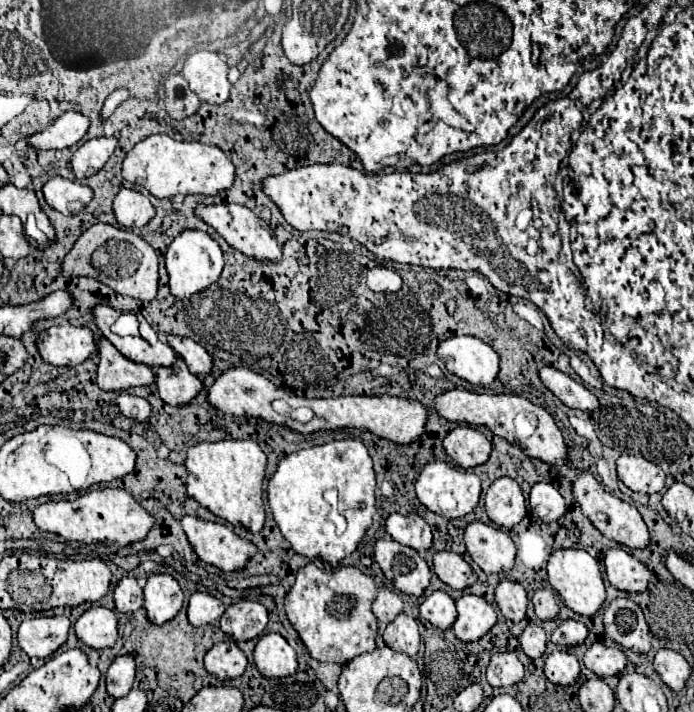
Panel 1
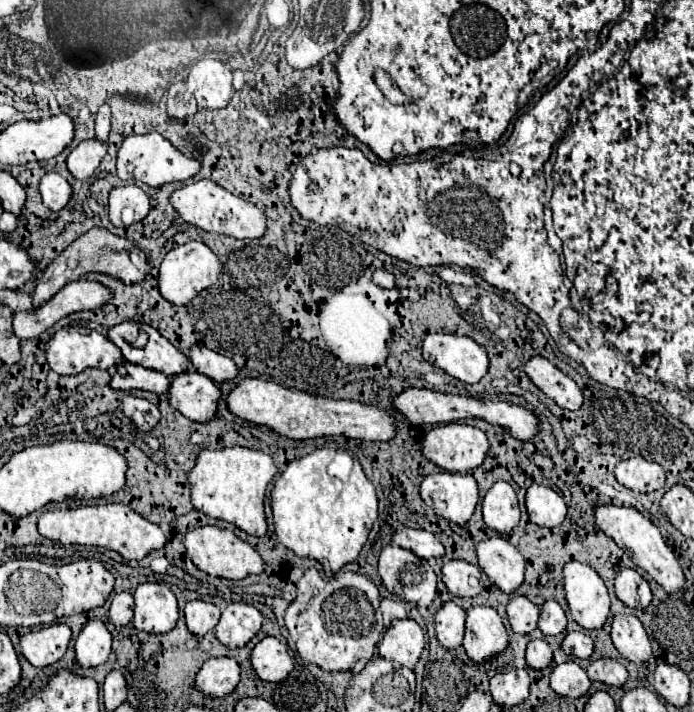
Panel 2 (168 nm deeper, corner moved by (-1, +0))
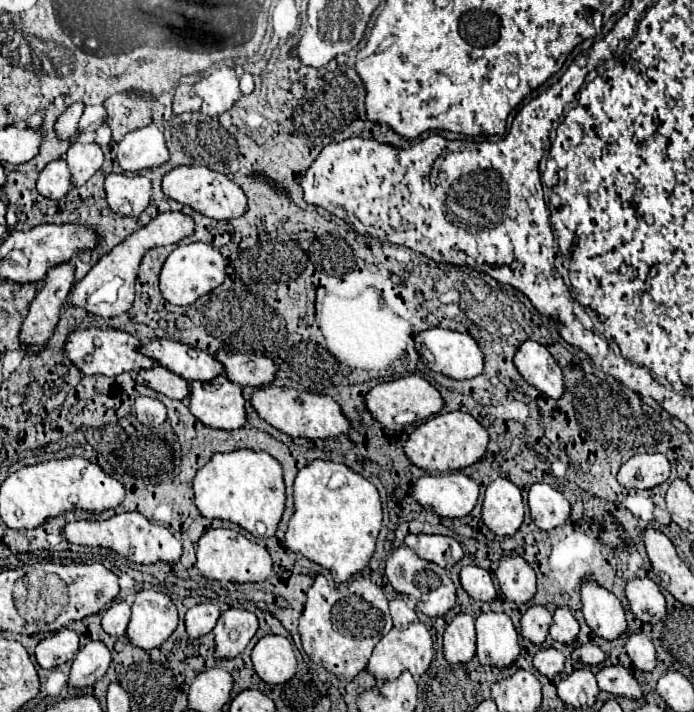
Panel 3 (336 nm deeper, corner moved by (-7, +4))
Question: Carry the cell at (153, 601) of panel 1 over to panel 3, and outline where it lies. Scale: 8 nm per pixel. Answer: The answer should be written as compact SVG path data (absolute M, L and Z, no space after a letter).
M143 589L135 595L131 605L131 621L127 637L139 649L155 649L163 645L177 627L177 607L173 601L153 589Z

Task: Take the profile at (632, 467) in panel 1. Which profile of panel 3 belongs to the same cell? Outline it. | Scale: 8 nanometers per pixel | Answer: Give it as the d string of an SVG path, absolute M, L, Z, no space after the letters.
M637 453L621 465L617 481L627 489L653 489L667 481L671 465L661 453Z

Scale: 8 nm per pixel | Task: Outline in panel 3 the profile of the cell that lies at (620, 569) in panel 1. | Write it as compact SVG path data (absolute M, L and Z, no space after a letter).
M635 579L627 583L627 599L633 615L643 623L657 623L667 617L667 603L659 587L651 579Z

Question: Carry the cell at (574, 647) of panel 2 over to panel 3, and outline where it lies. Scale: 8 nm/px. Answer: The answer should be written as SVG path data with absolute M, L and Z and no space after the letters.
M583 645L575 649L573 659L583 665L601 665L605 661L605 653L597 645Z

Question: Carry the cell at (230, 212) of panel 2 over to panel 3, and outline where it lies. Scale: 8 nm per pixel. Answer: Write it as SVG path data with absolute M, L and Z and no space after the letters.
M179 165L171 169L167 175L163 175L163 193L165 197L179 201L183 205L193 207L195 211L211 217L211 219L231 219L239 217L247 209L247 199L245 193L239 185L235 185L231 179L227 179L223 173L211 171L209 167L195 167L195 165Z

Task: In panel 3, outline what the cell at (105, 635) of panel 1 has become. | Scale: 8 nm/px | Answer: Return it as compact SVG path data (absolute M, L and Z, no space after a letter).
M89 641L73 659L67 685L73 689L83 689L95 685L107 671L111 663L111 653L101 641Z

